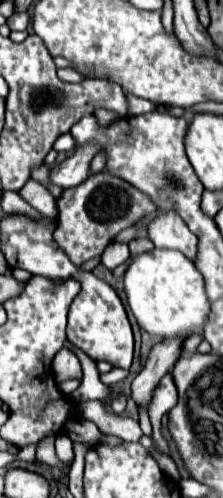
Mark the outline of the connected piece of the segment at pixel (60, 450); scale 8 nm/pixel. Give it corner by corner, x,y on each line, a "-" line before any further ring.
59,434
55,440
56,455
63,462
71,462
74,457
73,443
66,434

